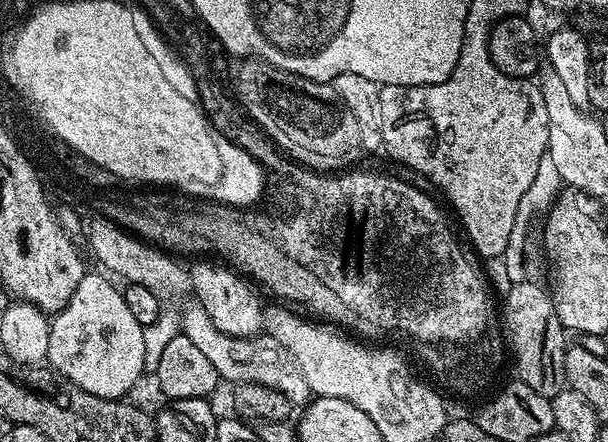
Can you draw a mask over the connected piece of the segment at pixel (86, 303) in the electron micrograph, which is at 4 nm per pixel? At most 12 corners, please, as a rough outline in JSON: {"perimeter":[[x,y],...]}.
{"perimeter":[[84,272],[54,314],[47,361],[98,397],[145,373],[143,325]]}

